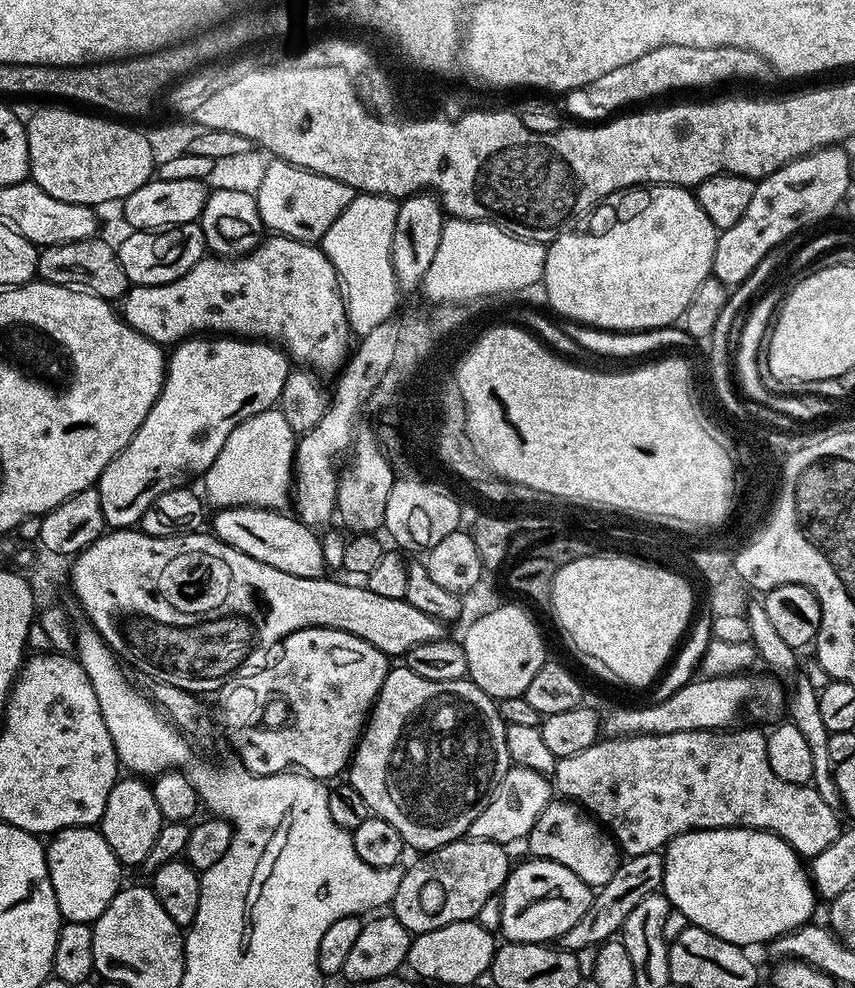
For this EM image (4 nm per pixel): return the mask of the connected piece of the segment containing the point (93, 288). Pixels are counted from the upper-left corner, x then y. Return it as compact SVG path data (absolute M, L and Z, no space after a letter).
M93 238L41 247L36 258L36 276L45 284L68 286L75 292L89 292L109 302L119 301L130 285L122 270L117 249L100 239Z

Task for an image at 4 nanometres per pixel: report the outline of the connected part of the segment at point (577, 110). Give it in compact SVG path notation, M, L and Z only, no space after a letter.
M663 44L642 54L642 58L626 62L626 66L610 70L610 74L602 74L602 78L584 88L570 89L566 100L573 104L572 112L580 119L577 121L603 122L619 113L623 104L632 104L635 100L648 100L675 88L708 88L723 80L756 80L769 72L768 63L758 53L745 48L691 48Z

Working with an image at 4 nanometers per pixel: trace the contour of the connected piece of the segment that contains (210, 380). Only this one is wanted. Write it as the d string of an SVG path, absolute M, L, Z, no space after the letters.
M200 334L175 345L167 357L164 385L154 406L150 406L150 414L146 414L134 438L100 475L98 487L105 525L112 530L139 525L142 514L150 510L150 502L154 502L158 494L185 487L191 476L203 477L214 458L218 458L218 450L226 446L230 430L246 422L246 418L269 411L279 401L289 371L290 361L284 349L271 342L233 338L227 334L216 334L211 338Z

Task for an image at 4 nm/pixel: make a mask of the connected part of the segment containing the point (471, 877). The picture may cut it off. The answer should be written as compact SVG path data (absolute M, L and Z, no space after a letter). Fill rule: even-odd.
M461 838L431 849L398 882L398 894L390 905L391 915L413 934L438 930L450 922L476 920L482 906L503 888L510 871L509 849L503 844Z

